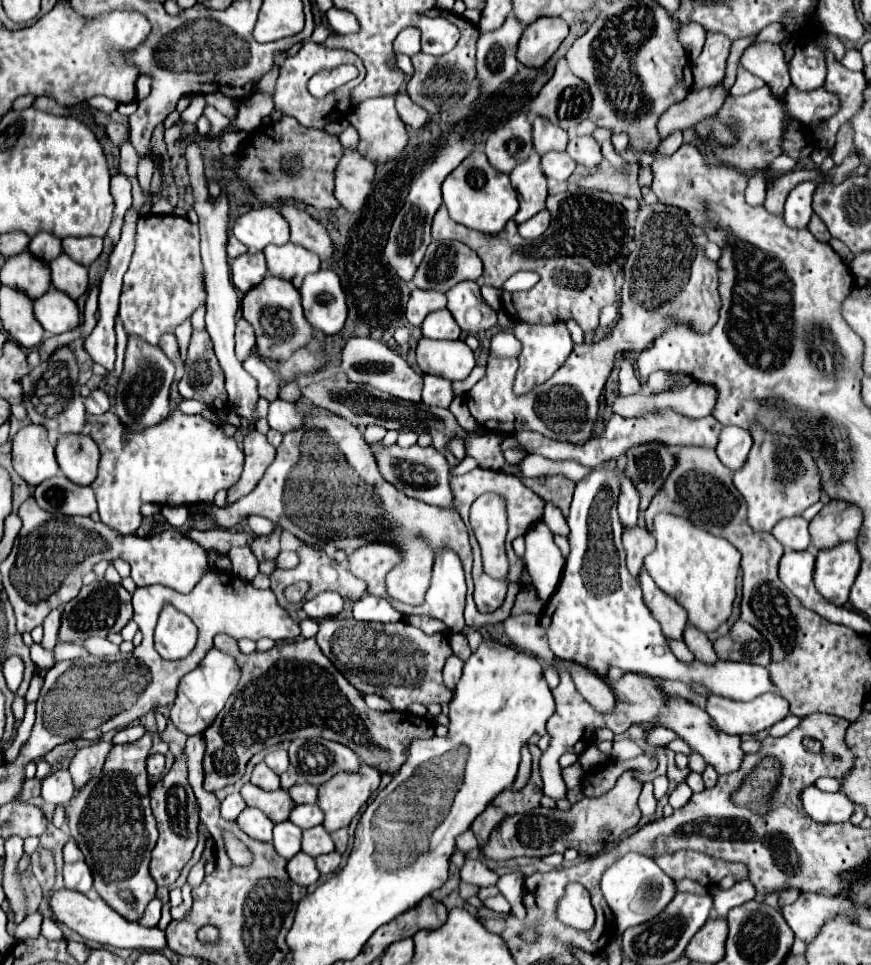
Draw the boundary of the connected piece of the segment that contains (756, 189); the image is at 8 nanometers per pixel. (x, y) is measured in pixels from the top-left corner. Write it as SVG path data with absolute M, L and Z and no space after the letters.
M754 172L754 176L756 176L756 182L748 182L748 188L746 188L746 202L752 206L760 206L766 198L766 180L762 172Z

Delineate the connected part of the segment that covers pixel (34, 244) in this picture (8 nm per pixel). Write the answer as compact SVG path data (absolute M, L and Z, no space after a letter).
M40 232L36 234L32 240L30 240L30 246L28 250L38 256L42 262L50 262L54 258L58 258L62 254L62 246L60 246L60 240L48 232Z

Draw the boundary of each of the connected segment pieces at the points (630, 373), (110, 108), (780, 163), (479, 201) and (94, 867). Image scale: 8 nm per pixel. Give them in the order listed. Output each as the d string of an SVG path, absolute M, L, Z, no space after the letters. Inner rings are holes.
M622 354L622 356L620 356L620 394L622 394L622 396L628 396L628 394L638 392L638 388L640 388L640 380L638 380L638 376L634 374L634 366L632 366L632 362Z
M94 96L94 98L90 98L86 104L88 104L88 108L92 108L92 110L102 110L102 112L106 112L106 114L114 112L116 106L118 106L114 100L110 100L110 98L106 98L106 96Z
M782 154L772 162L768 170L778 173L786 173L788 171L791 171L796 164L797 160Z
M474 150L466 160L460 162L456 170L452 170L446 176L442 184L442 198L450 216L458 224L486 234L500 232L506 226L506 222L518 212L518 196L510 186L510 176L494 170L486 154L480 150Z
M150 732L132 744L112 746L100 778L94 778L90 784L86 784L78 796L72 798L66 810L70 816L72 836L76 838L86 856L86 864L92 870L96 892L126 920L138 920L156 894L154 878L148 872L150 852L158 840L156 820L150 810L150 784L146 772L150 746ZM124 888L134 894L134 904L126 904L118 896L118 890Z

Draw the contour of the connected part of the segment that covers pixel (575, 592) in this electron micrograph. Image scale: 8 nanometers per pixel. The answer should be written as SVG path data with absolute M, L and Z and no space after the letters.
M606 460L606 464L592 470L576 484L570 516L566 518L570 526L570 556L558 590L546 602L540 618L548 632L552 652L576 664L590 666L600 676L606 676L608 668L614 666L624 672L680 680L684 684L702 684L710 694L732 700L752 700L760 694L774 692L770 672L764 666L730 660L718 660L716 664L694 660L686 664L672 654L658 620L652 618L642 600L638 580L626 570L622 526L616 512L620 496L616 468L616 460Z

